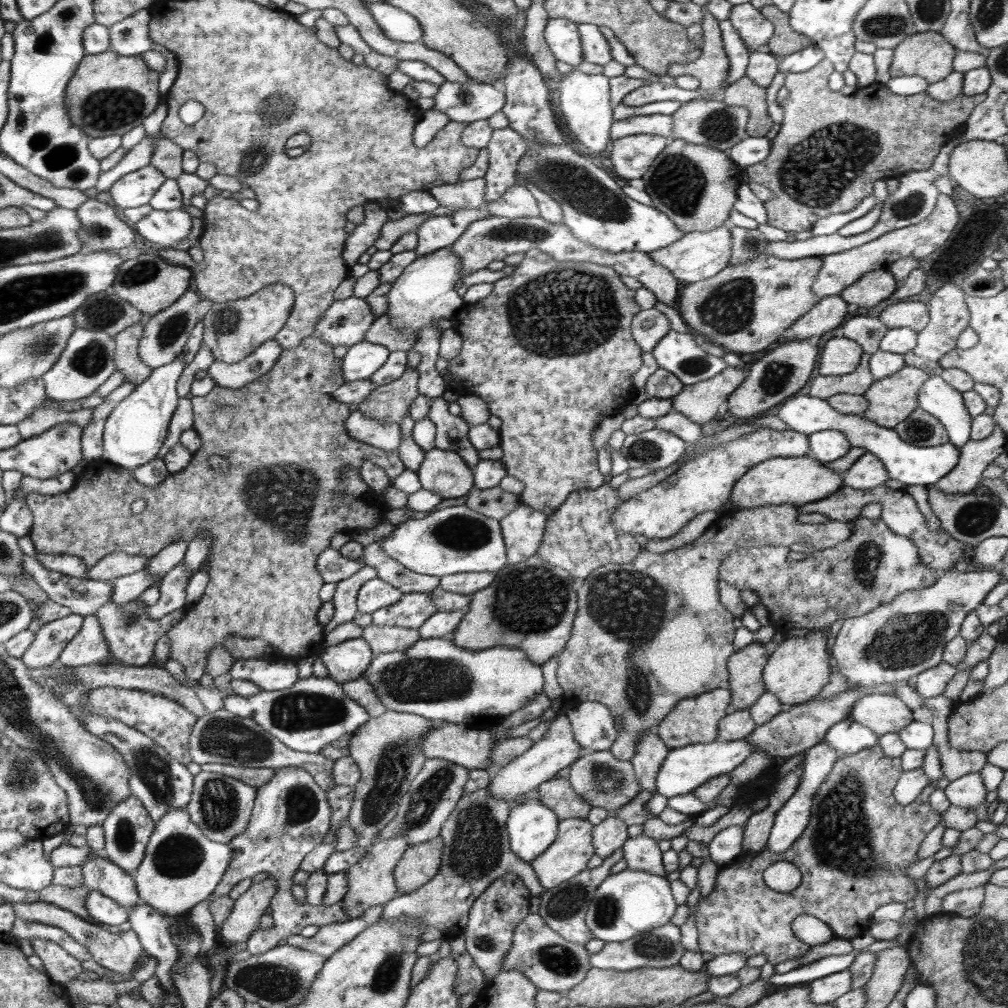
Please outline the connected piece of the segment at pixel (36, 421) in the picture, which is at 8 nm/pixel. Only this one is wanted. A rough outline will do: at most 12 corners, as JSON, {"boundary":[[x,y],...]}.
{"boundary":[[47,396],[45,404],[18,422],[23,439],[38,436],[56,424],[84,428],[92,409],[60,410]]}

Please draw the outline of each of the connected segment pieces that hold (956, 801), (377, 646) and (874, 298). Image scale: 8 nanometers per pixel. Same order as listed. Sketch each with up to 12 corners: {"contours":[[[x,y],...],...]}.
{"contours":[[[978,773],[963,775],[944,789],[961,808],[985,802],[987,790]],[[363,628],[373,657],[405,652],[420,639],[416,628]],[[887,270],[861,274],[839,296],[847,304],[869,309],[896,290]]]}

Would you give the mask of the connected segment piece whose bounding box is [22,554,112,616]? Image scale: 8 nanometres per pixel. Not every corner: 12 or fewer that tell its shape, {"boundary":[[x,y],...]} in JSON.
{"boundary":[[24,554],[24,571],[72,614],[90,616],[112,599],[112,582],[50,570]]}

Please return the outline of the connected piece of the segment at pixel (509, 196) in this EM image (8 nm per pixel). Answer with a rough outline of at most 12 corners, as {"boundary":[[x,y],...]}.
{"boundary":[[512,185],[484,206],[494,217],[538,217],[526,186]]}

